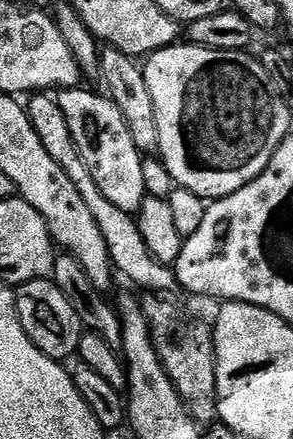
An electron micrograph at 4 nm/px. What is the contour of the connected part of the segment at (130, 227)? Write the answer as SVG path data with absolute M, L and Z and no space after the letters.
M41 91L29 101L32 102L27 102L26 105L28 118L34 131L38 131L38 139L42 139L42 147L46 147L50 159L54 159L54 163L58 163L58 167L62 167L62 171L66 171L70 183L74 183L75 189L78 190L78 195L82 195L86 207L90 207L90 215L94 215L98 229L106 241L113 268L119 274L120 272L124 274L128 280L146 289L145 292L154 295L171 294L168 292L177 288L175 272L169 266L161 264L148 251L133 214L114 207L114 203L110 203L110 199L106 199L106 195L102 195L98 183L94 183L94 175L90 175L90 167L86 167L86 163L82 163L82 155L78 155L74 135L70 135L70 127L66 124L66 115L62 115L62 107L58 107L55 96Z

